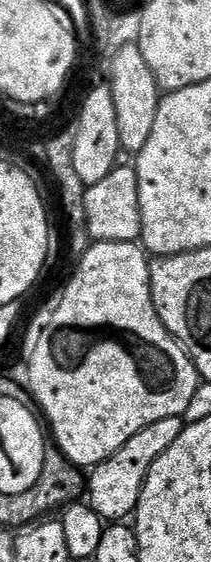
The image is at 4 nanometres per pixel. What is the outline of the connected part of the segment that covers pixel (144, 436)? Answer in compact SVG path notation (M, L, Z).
M182 416L163 417L163 421L155 421L155 425L147 425L147 429L139 429L123 449L119 449L111 457L107 457L87 475L87 502L106 521L125 521L136 512L139 497L143 493L143 485L147 481L147 473L171 445L183 433L186 422Z

